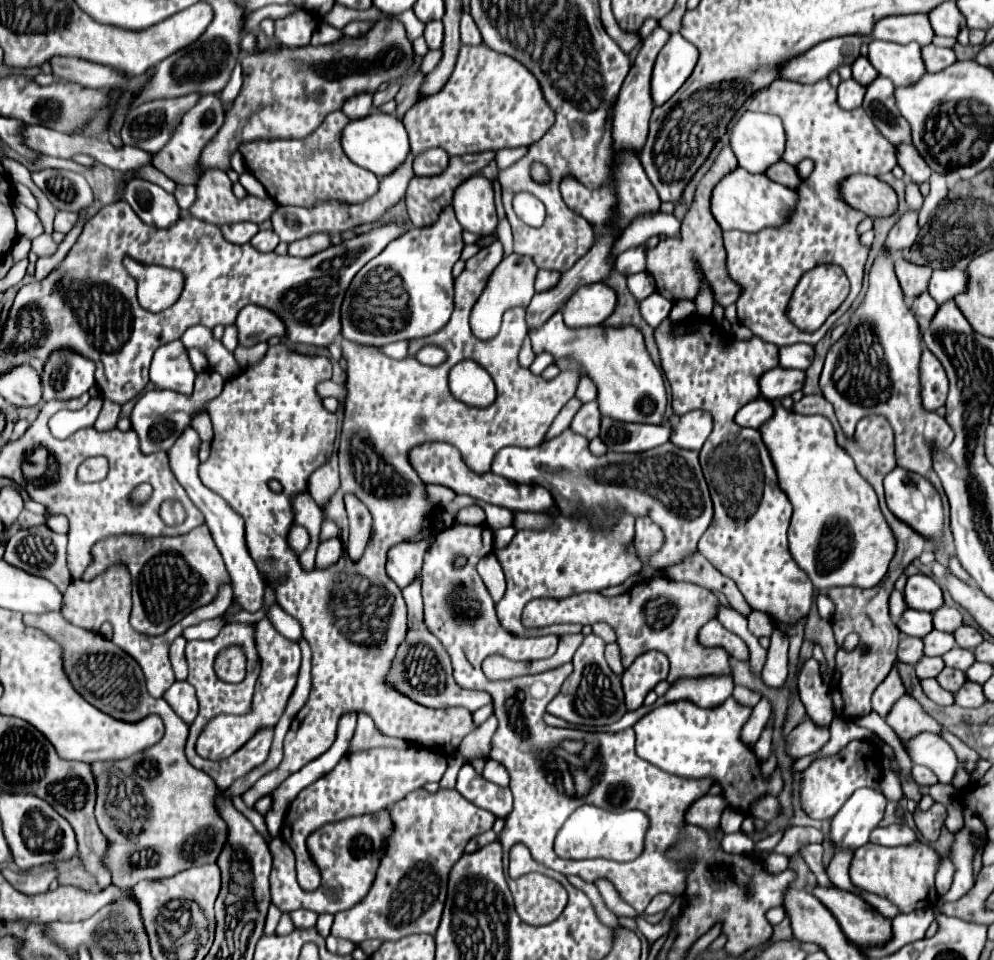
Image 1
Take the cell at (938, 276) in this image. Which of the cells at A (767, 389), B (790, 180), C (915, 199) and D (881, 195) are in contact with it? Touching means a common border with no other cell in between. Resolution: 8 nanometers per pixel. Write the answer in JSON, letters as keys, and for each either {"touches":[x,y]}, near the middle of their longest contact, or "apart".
{"A":"apart","B":"apart","C":"apart","D":"apart"}

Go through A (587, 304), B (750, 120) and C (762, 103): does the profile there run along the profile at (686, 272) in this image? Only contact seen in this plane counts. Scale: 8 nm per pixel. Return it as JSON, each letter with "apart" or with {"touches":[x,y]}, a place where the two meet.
{"A":"apart","B":{"touches":[734,155]},"C":{"touches":[726,268]}}

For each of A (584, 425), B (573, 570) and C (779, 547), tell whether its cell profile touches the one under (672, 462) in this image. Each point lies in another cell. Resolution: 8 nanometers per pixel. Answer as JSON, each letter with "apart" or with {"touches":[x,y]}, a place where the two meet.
{"A":{"touches":[579,434]},"B":{"touches":[587,519]},"C":{"touches":[713,511]}}

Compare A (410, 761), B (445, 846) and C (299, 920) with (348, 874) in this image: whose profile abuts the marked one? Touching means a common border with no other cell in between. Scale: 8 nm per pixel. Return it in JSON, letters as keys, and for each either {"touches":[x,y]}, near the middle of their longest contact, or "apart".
{"A":{"touches":[311,855]},"B":{"touches":[377,867]},"C":{"touches":[305,909]}}

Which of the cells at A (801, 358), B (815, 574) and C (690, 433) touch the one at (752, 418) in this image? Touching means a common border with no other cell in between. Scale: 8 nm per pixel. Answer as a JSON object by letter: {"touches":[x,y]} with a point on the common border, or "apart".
{"A":"apart","B":{"touches":[771,415]},"C":"apart"}

